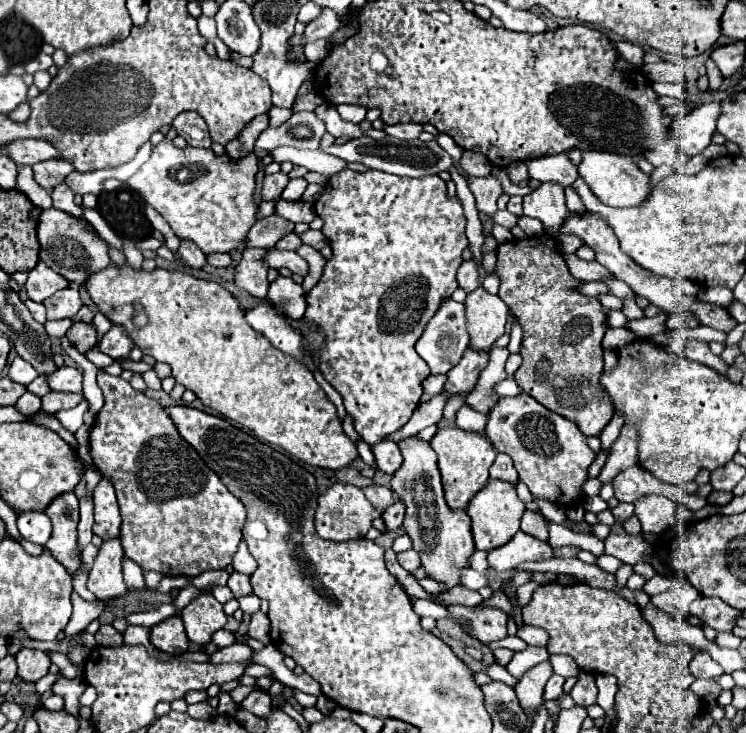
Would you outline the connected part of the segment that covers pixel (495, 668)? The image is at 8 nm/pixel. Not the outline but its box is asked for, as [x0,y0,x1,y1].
[485,664,517,686]

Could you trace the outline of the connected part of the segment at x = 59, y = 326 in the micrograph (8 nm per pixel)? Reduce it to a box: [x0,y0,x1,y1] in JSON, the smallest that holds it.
[45,320,71,338]

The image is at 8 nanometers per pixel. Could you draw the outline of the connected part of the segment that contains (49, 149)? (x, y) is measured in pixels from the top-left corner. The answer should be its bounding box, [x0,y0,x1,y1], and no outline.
[1,140,59,164]

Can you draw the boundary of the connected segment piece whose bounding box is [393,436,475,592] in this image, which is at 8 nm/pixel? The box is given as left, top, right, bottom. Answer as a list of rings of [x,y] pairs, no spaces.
[[[417,436],[403,438],[399,450],[405,458],[401,468],[393,474],[393,490],[405,502],[405,532],[413,540],[413,550],[419,552],[421,568],[429,578],[445,586],[443,592],[449,592],[455,586],[461,586],[461,570],[469,568],[469,558],[475,552],[471,538],[471,520],[463,510],[449,510],[443,500],[441,474],[437,468],[437,454],[429,442],[423,442]]]

